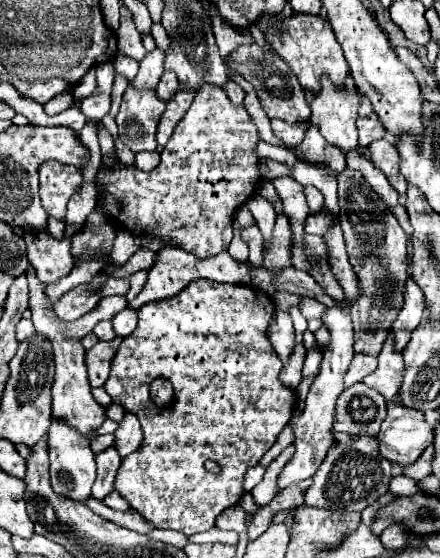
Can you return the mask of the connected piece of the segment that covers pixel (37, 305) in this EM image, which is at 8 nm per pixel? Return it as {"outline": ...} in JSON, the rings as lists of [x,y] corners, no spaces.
{"outline":[[[32,266],[26,268],[26,274],[28,274],[28,288],[30,288],[32,322],[36,326],[36,332],[44,334],[44,338],[48,338],[52,342],[52,350],[54,350],[52,354],[54,354],[56,374],[54,374],[54,384],[52,384],[52,414],[58,420],[66,420],[70,426],[74,426],[86,438],[92,438],[94,430],[104,422],[106,410],[90,394],[90,382],[88,382],[88,372],[86,372],[86,362],[84,362],[86,350],[82,348],[80,340],[86,334],[90,334],[92,328],[100,320],[112,320],[120,310],[124,310],[128,306],[128,302],[126,302],[124,296],[102,298],[98,302],[96,310],[92,310],[84,318],[80,318],[80,324],[66,324],[66,322],[58,320],[54,310],[50,308],[50,302],[48,302],[48,296],[46,296],[46,286],[36,278],[36,272],[34,272]]]}

